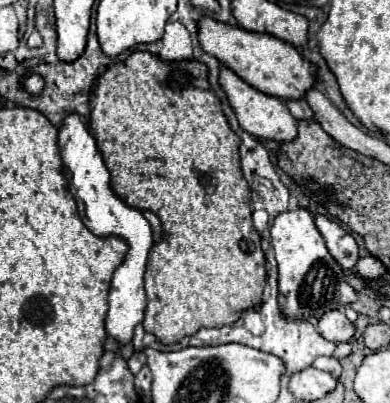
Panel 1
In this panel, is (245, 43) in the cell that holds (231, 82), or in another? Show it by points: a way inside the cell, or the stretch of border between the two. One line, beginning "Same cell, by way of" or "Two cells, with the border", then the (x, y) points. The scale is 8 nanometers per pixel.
Two cells, with the border (221, 65), (234, 70), (244, 82), (253, 86), (256, 90), (260, 90), (260, 92), (270, 96), (276, 96), (276, 98), (282, 98), (285, 101)

